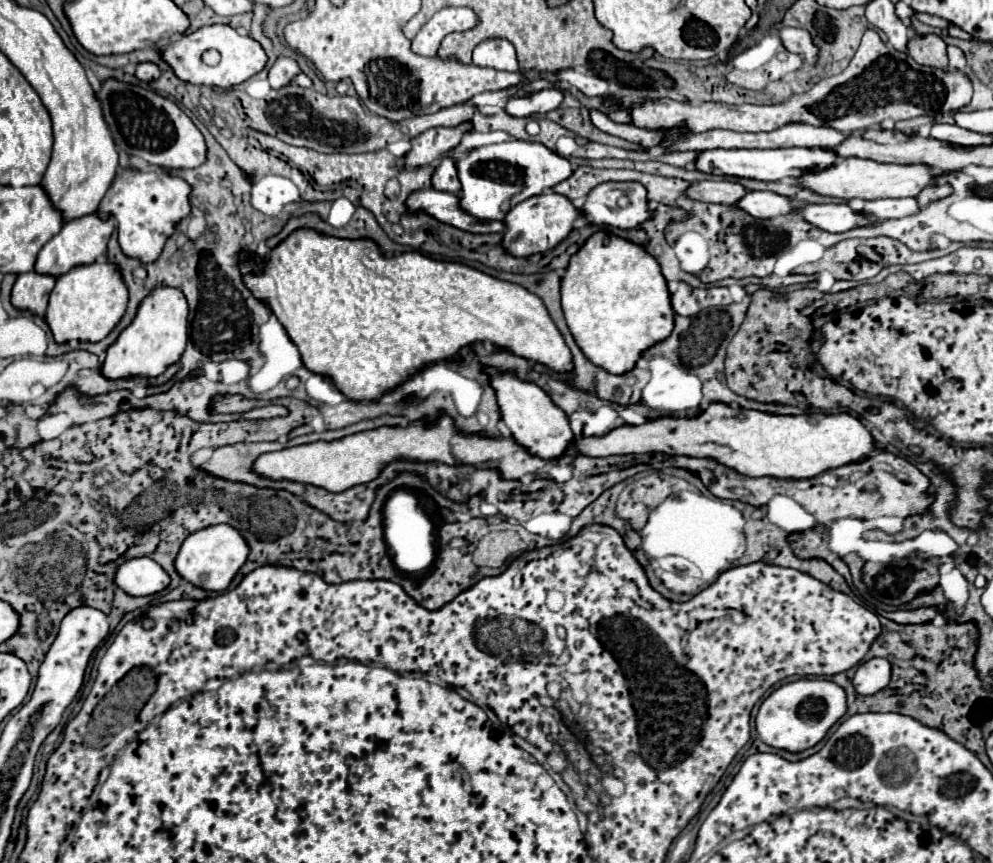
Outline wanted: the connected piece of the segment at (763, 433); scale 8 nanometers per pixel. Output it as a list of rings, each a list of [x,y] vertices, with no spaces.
[[[710,403],[698,417],[658,417],[642,425],[622,425],[602,437],[576,437],[566,447],[564,457],[608,457],[626,453],[666,453],[712,457],[726,467],[748,477],[808,479],[828,469],[866,461],[876,451],[870,429],[850,413],[812,413],[812,415],[774,415],[738,405]]]

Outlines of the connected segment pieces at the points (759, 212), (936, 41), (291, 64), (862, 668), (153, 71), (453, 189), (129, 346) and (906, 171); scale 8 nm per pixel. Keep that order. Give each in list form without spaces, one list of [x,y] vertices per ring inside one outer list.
[[[750,191],[736,203],[742,211],[750,213],[756,219],[772,219],[778,215],[794,215],[798,211],[796,203],[790,197],[772,193],[772,191]]]
[[[922,35],[922,37],[912,37],[908,45],[910,57],[920,63],[920,65],[930,65],[930,67],[948,67],[948,57],[946,57],[946,43],[938,35]]]
[[[278,57],[278,61],[274,63],[274,67],[268,73],[268,83],[272,85],[272,89],[282,89],[282,87],[290,85],[292,79],[300,73],[302,73],[302,69],[298,67],[298,63],[294,59]]]
[[[870,659],[858,665],[852,679],[860,695],[874,695],[890,683],[890,663],[886,659]]]
[[[146,61],[146,63],[140,63],[140,65],[136,67],[136,77],[138,77],[140,81],[154,81],[154,79],[160,77],[160,69],[158,69],[156,63]]]
[[[444,157],[442,163],[436,167],[432,175],[432,187],[438,191],[448,191],[448,193],[458,193],[462,185],[458,185],[458,171],[454,169],[454,161],[450,157]]]
[[[154,287],[154,293],[148,293],[142,299],[142,305],[138,307],[136,317],[132,323],[118,335],[118,339],[108,347],[108,355],[102,365],[102,373],[108,379],[120,379],[120,377],[156,377],[164,373],[164,369],[172,363],[176,363],[184,351],[189,339],[188,303],[180,289],[174,287]]]
[[[848,157],[838,161],[834,167],[824,169],[820,173],[806,173],[800,177],[800,185],[830,197],[840,199],[882,199],[882,197],[916,197],[924,187],[932,185],[936,177],[930,173],[928,165],[892,165],[892,163],[878,163],[870,159]]]

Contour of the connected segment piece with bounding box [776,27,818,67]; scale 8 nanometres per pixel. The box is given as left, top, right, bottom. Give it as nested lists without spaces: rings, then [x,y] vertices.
[[[782,27],[776,31],[776,35],[780,37],[782,45],[790,51],[790,53],[798,53],[804,63],[808,63],[808,67],[814,65],[818,49],[812,43],[812,37],[806,29],[796,29],[796,27]]]

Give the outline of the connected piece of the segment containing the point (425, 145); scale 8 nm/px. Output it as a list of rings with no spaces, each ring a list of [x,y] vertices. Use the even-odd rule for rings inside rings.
[[[464,121],[456,127],[436,127],[424,131],[420,137],[414,137],[412,149],[406,153],[406,167],[422,167],[430,165],[434,159],[444,157],[450,149],[454,149],[462,135],[470,131],[470,121]]]

